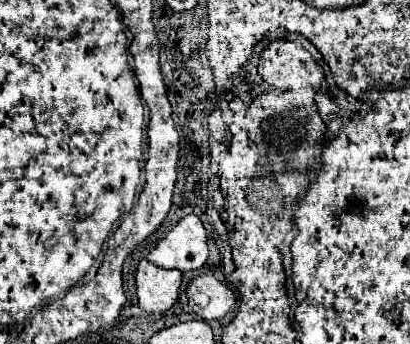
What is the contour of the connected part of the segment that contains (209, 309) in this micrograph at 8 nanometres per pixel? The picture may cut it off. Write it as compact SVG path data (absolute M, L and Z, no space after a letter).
M201 274L187 284L187 300L203 320L223 318L235 306L235 294L211 274Z

